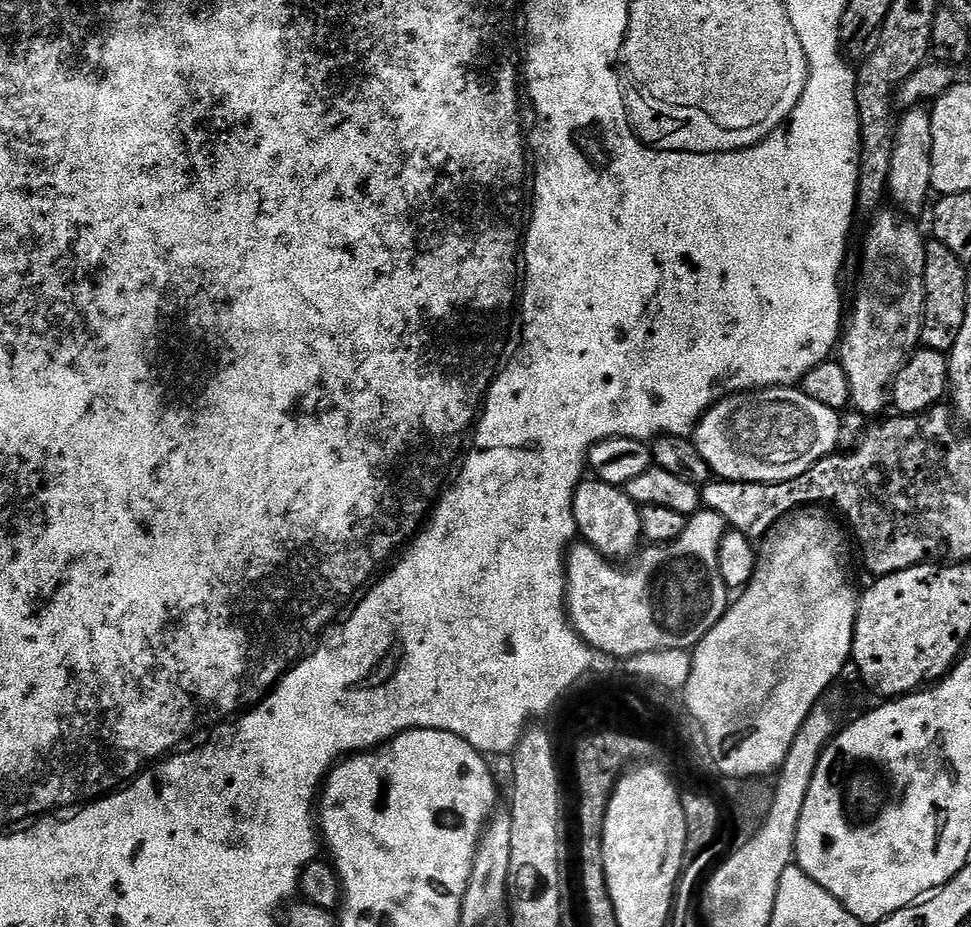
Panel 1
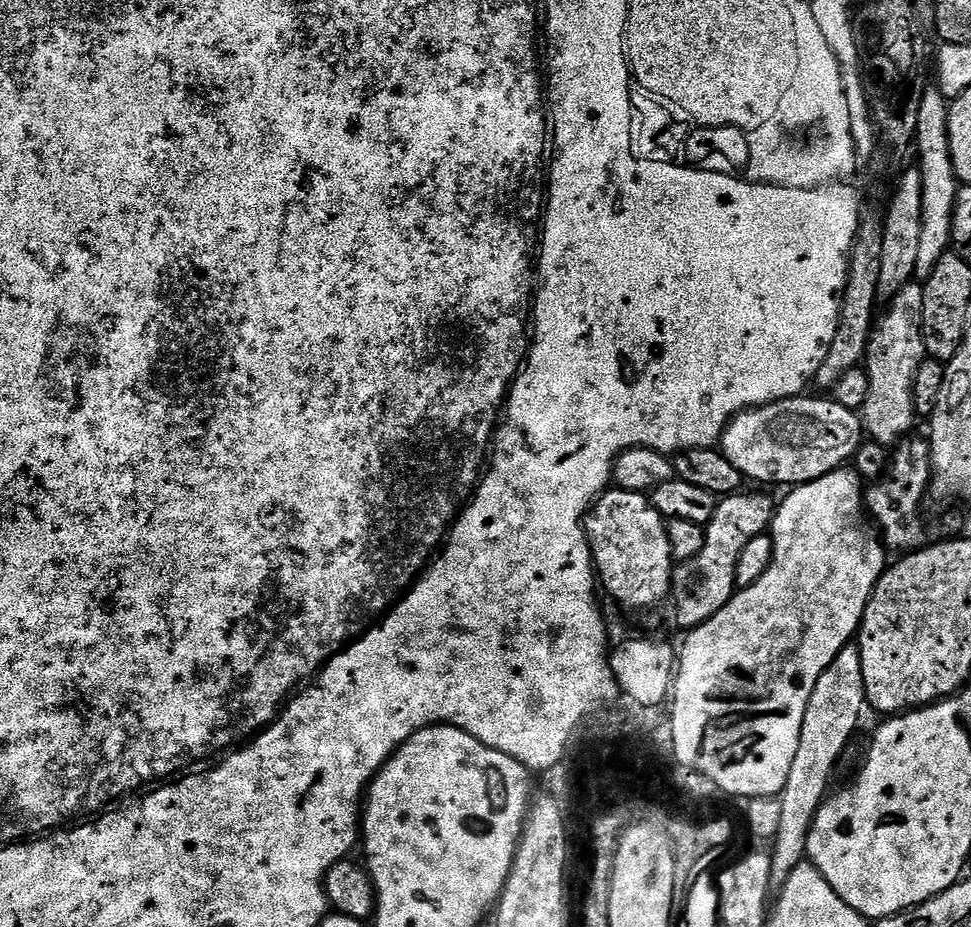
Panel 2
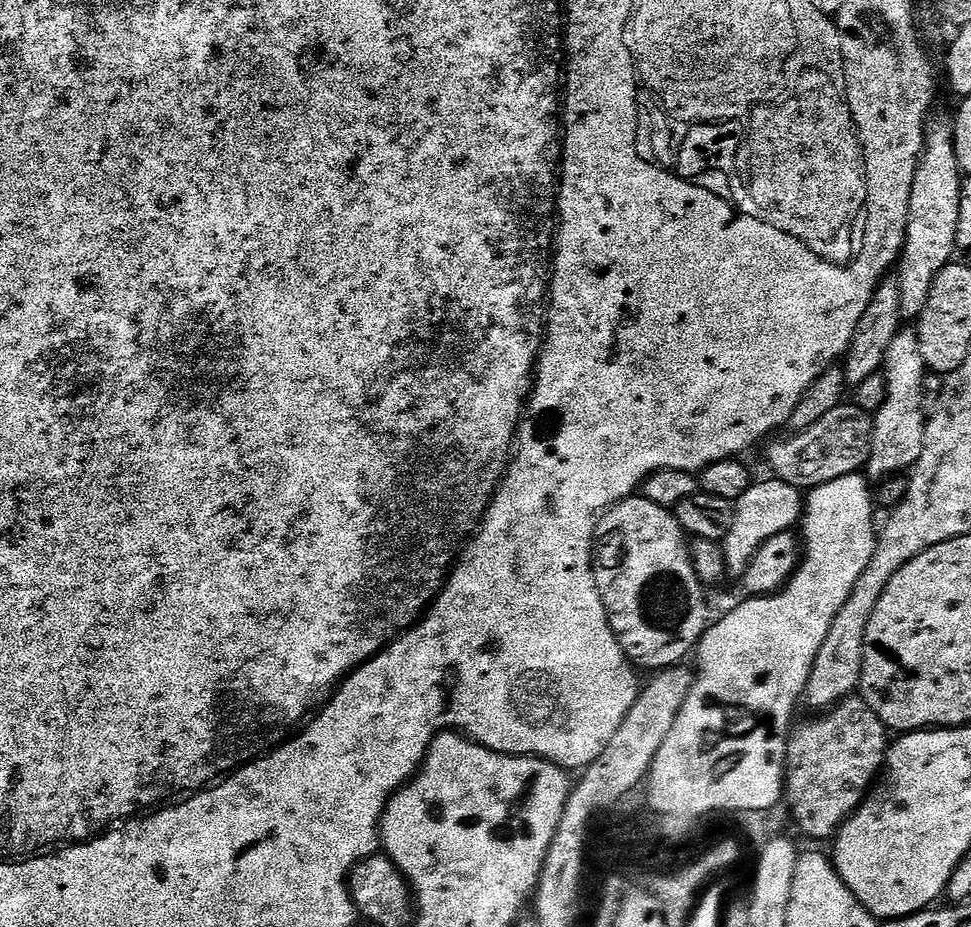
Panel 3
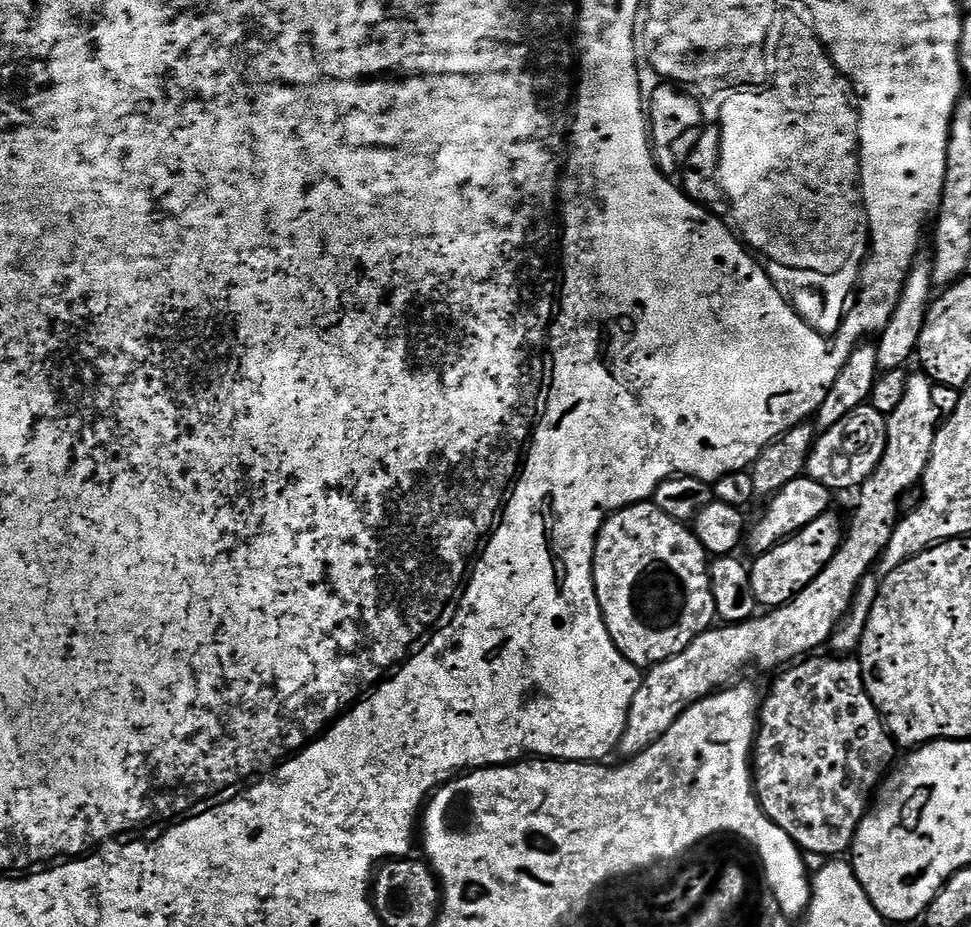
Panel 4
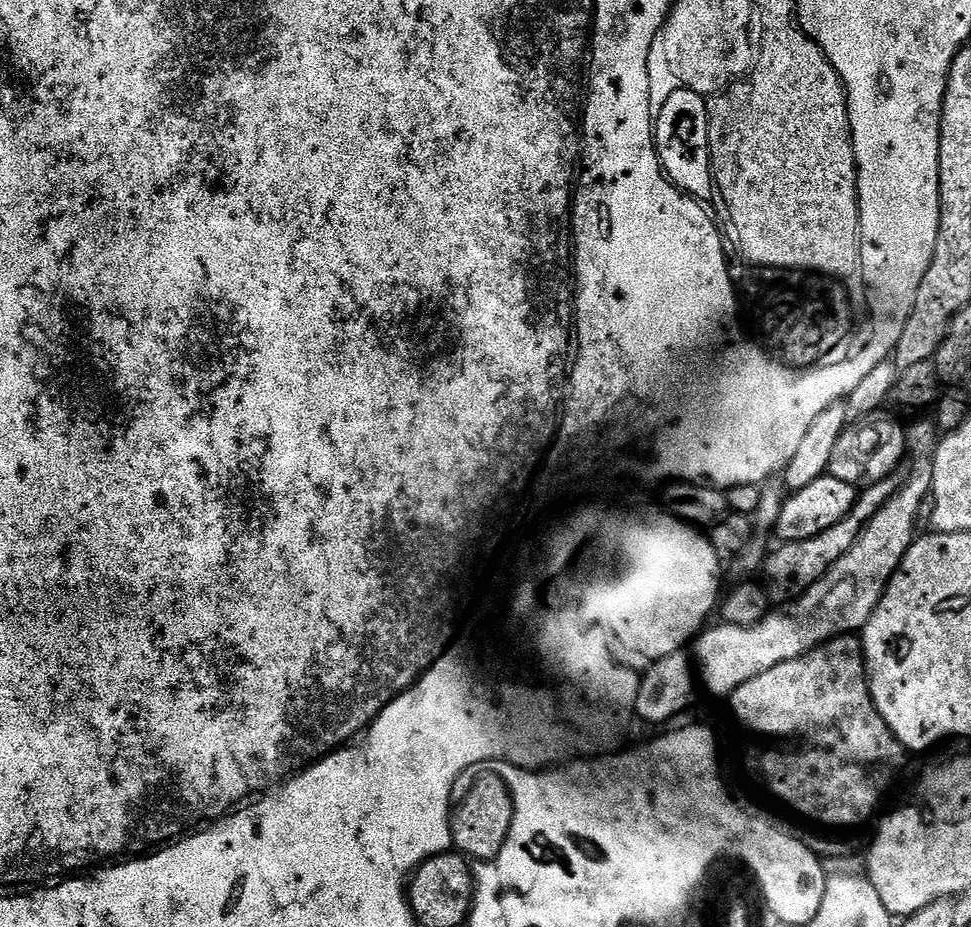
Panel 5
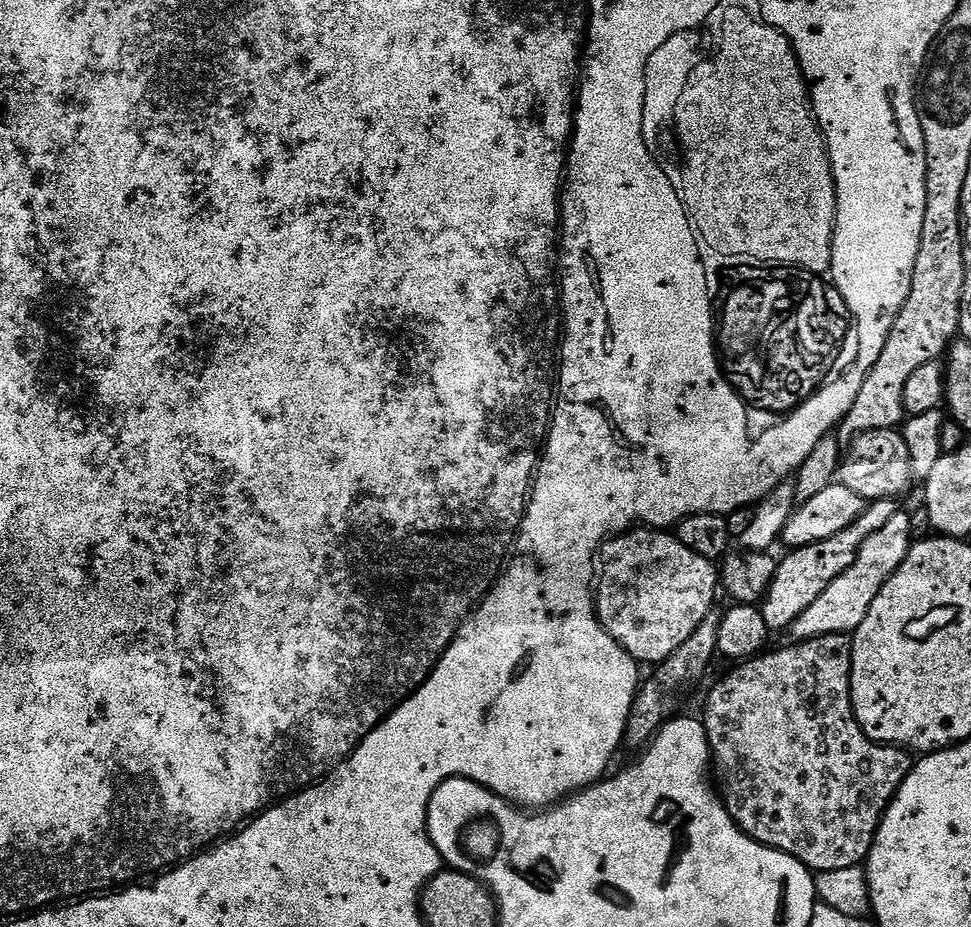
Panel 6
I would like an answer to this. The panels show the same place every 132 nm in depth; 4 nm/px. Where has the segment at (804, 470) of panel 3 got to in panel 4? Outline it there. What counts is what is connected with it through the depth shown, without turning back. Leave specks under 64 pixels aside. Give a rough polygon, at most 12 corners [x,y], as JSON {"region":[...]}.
{"region":[[871,403],[817,435],[806,475],[859,489],[874,474],[888,422]]}

